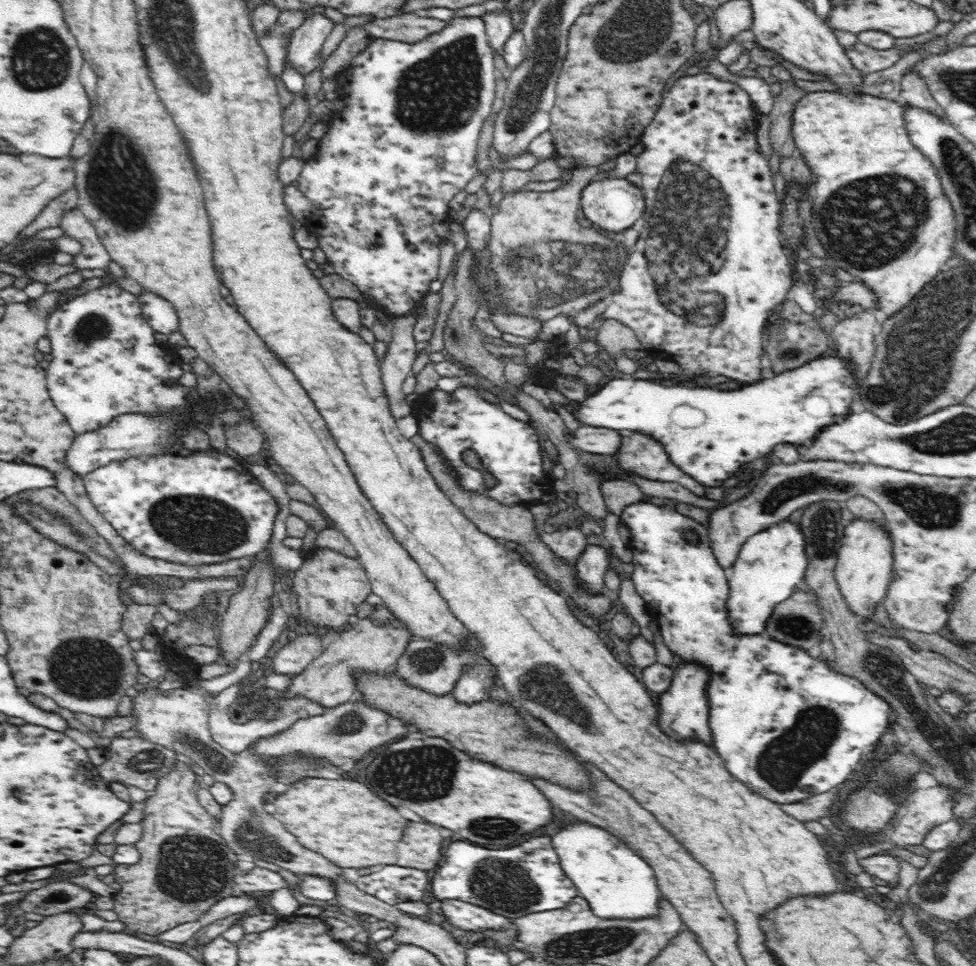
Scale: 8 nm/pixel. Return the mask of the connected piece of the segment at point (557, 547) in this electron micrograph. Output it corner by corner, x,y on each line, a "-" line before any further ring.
560,526
556,532
552,534
544,534
541,536
543,542
548,546
550,552
558,555
560,559
575,566
577,558
583,554
587,546
587,540
584,532
579,526

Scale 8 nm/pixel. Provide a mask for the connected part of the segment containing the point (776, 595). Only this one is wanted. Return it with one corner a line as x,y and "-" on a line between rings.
784,518
782,522
771,525
767,530
750,536
740,548
738,558
732,564
726,601
728,620
735,634
762,634
776,605
792,596
794,586
805,578
805,542
799,523

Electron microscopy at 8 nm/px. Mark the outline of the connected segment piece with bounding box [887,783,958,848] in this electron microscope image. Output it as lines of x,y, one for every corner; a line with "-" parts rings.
940,783
931,788
916,789
909,794
906,804
900,808
887,837
894,842
895,847
900,846
904,848
908,845
916,846
923,844
924,837
930,829
944,824
944,822
948,822
954,817
954,811
952,810
956,798
958,798
958,791
956,789
940,785

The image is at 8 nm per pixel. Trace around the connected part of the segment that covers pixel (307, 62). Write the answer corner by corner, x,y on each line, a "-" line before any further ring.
312,14
292,32
288,42
286,66
296,68
306,76
321,68
322,45
337,24
322,14

